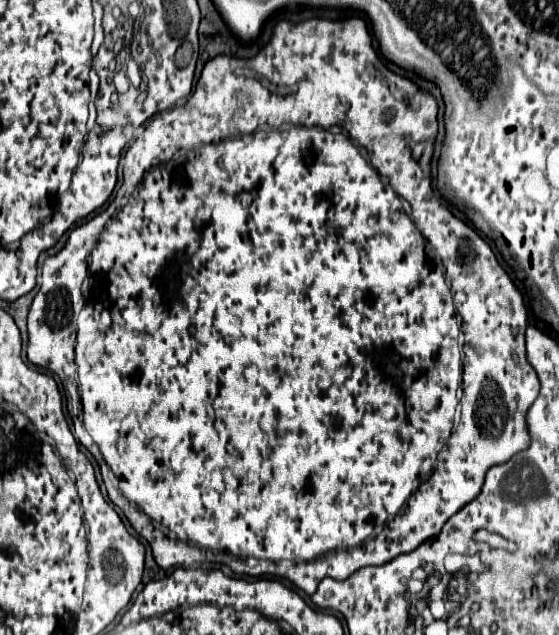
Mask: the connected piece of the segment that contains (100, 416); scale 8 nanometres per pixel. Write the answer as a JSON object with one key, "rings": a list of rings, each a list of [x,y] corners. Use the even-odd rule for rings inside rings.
{"rings":[[[312,18],[312,20],[304,20],[304,22],[300,22],[300,24],[290,24],[290,22],[288,22],[288,20],[282,20],[282,22],[278,22],[278,24],[276,24],[276,28],[274,28],[274,34],[272,34],[272,40],[270,40],[270,42],[268,42],[268,46],[264,46],[264,48],[262,48],[262,50],[260,50],[260,52],[258,52],[258,56],[256,56],[256,58],[250,58],[250,60],[248,60],[248,62],[246,62],[246,60],[240,60],[240,58],[230,58],[230,56],[216,56],[216,58],[212,58],[212,60],[210,60],[210,62],[206,62],[206,66],[204,66],[204,70],[202,70],[202,76],[200,76],[200,80],[198,80],[198,84],[196,84],[196,90],[194,90],[194,94],[192,94],[192,98],[190,98],[190,100],[188,100],[188,102],[186,102],[186,104],[184,104],[184,106],[178,106],[178,108],[174,108],[174,110],[168,110],[168,112],[162,112],[162,114],[158,114],[158,116],[156,116],[156,118],[154,118],[154,120],[152,120],[152,122],[150,122],[150,124],[148,124],[148,126],[146,126],[146,130],[144,130],[144,132],[142,132],[142,136],[140,136],[140,138],[138,138],[138,140],[136,140],[136,142],[134,142],[134,144],[131,144],[131,145],[130,145],[130,146],[129,146],[129,148],[128,148],[128,149],[127,149],[127,151],[126,151],[126,162],[124,162],[124,184],[123,184],[123,185],[122,185],[122,188],[121,188],[121,190],[119,190],[119,192],[118,192],[118,193],[119,193],[119,194],[118,194],[118,198],[116,198],[116,200],[114,200],[114,202],[112,202],[112,204],[110,204],[110,206],[108,206],[108,208],[106,208],[106,212],[100,212],[100,214],[96,214],[96,216],[94,216],[94,218],[92,218],[92,220],[88,220],[88,222],[86,222],[86,224],[82,224],[82,226],[78,226],[78,228],[74,228],[74,230],[72,230],[72,232],[70,232],[70,238],[68,238],[68,242],[66,242],[66,246],[64,246],[64,248],[62,248],[62,250],[60,250],[60,252],[58,252],[58,254],[56,254],[56,256],[48,256],[48,258],[46,258],[46,260],[44,260],[44,266],[42,266],[42,284],[40,284],[40,290],[38,290],[38,294],[36,294],[36,296],[34,296],[34,300],[32,300],[32,306],[30,306],[30,312],[28,312],[28,348],[26,348],[26,356],[28,356],[28,360],[30,360],[30,362],[32,362],[32,364],[36,364],[36,366],[40,366],[40,368],[46,368],[46,370],[50,370],[50,372],[54,372],[54,374],[56,374],[56,376],[58,376],[58,378],[60,378],[60,380],[62,380],[62,382],[70,382],[70,380],[72,380],[72,378],[74,378],[74,376],[76,376],[76,366],[77,366],[77,367],[78,367],[78,370],[77,370],[77,375],[78,375],[78,392],[80,392],[80,402],[82,402],[82,420],[80,420],[80,418],[74,418],[74,420],[72,420],[72,422],[74,422],[74,437],[75,437],[75,439],[76,439],[76,441],[77,441],[77,442],[78,442],[78,443],[79,443],[79,444],[80,444],[80,445],[83,445],[83,446],[86,446],[86,448],[88,448],[88,450],[90,450],[90,452],[92,452],[92,454],[96,454],[96,456],[94,456],[94,458],[95,458],[95,459],[96,459],[96,461],[97,461],[97,462],[98,462],[98,464],[100,464],[100,471],[101,471],[101,475],[102,475],[102,478],[104,478],[104,484],[106,484],[106,488],[108,488],[108,496],[110,496],[110,500],[112,500],[112,502],[114,502],[114,504],[116,504],[116,506],[118,506],[118,508],[120,508],[120,510],[122,510],[122,512],[124,512],[124,514],[126,514],[126,518],[128,518],[128,520],[130,520],[130,524],[132,524],[132,526],[134,526],[134,528],[136,528],[136,532],[138,532],[138,534],[140,534],[140,536],[144,536],[144,538],[146,538],[146,540],[148,540],[148,544],[150,544],[150,548],[152,548],[152,554],[154,554],[154,560],[156,560],[156,564],[158,564],[158,566],[160,566],[160,568],[164,568],[164,570],[168,570],[168,568],[172,568],[172,566],[184,566],[184,568],[194,568],[194,566],[196,566],[196,568],[198,568],[198,566],[204,566],[204,564],[226,564],[226,566],[230,566],[230,568],[232,568],[232,572],[236,572],[236,574],[248,574],[248,576],[266,576],[266,574],[268,574],[268,576],[280,576],[280,578],[288,578],[288,580],[290,580],[290,582],[292,582],[292,584],[294,584],[294,586],[298,586],[298,588],[300,588],[300,590],[304,590],[304,592],[306,592],[306,594],[314,594],[314,592],[316,592],[316,586],[318,586],[318,582],[320,582],[320,580],[322,580],[322,578],[326,578],[326,576],[330,576],[330,578],[334,578],[334,580],[346,580],[346,578],[348,578],[348,576],[350,576],[350,574],[354,574],[354,572],[356,572],[356,570],[360,570],[360,568],[364,568],[364,566],[380,566],[380,564],[386,564],[386,562],[390,562],[390,560],[394,560],[394,558],[396,558],[396,556],[400,556],[400,554],[406,554],[406,552],[412,552],[412,550],[416,550],[416,548],[418,548],[418,546],[420,546],[420,544],[422,544],[422,542],[426,542],[426,540],[428,540],[428,538],[432,538],[432,536],[436,536],[436,534],[438,534],[438,532],[440,532],[440,530],[442,530],[442,526],[444,526],[444,524],[446,524],[446,520],[448,520],[448,518],[450,518],[450,516],[452,516],[452,514],[456,514],[456,512],[458,512],[458,510],[460,510],[460,508],[462,508],[462,507],[463,507],[463,506],[466,506],[466,504],[468,504],[468,502],[470,502],[470,500],[474,500],[474,498],[476,498],[476,496],[478,496],[478,494],[480,494],[480,490],[482,490],[482,484],[484,484],[484,476],[486,476],[486,472],[488,472],[488,470],[490,470],[490,468],[492,468],[492,466],[498,466],[498,464],[504,464],[504,462],[508,462],[508,460],[510,460],[510,458],[512,458],[512,456],[514,456],[514,454],[518,454],[518,452],[522,452],[522,450],[526,450],[526,448],[528,448],[528,446],[530,446],[530,432],[528,432],[528,428],[526,428],[526,412],[528,412],[528,408],[530,408],[530,406],[532,406],[532,402],[534,402],[534,400],[536,400],[536,398],[538,398],[538,392],[540,392],[540,380],[538,380],[538,376],[536,376],[536,372],[534,372],[534,368],[532,368],[532,366],[530,366],[530,364],[528,364],[528,360],[526,360],[526,349],[525,349],[525,332],[526,332],[526,329],[527,329],[527,327],[528,327],[528,325],[529,325],[529,323],[528,323],[528,309],[527,309],[527,308],[526,308],[526,306],[525,306],[525,302],[524,302],[524,297],[523,297],[523,295],[522,295],[522,294],[520,294],[520,292],[518,292],[518,288],[516,288],[516,286],[514,286],[514,284],[512,284],[512,280],[510,280],[510,276],[508,276],[508,274],[506,274],[506,272],[504,272],[504,268],[502,268],[502,266],[500,266],[500,264],[498,264],[498,260],[496,260],[496,256],[494,256],[494,252],[492,252],[492,250],[490,250],[490,246],[488,246],[488,244],[486,244],[486,242],[484,242],[484,240],[482,240],[482,238],[480,238],[480,236],[478,236],[478,234],[476,234],[476,232],[474,232],[474,230],[472,230],[472,228],[470,228],[470,226],[466,226],[466,224],[464,224],[464,222],[462,222],[462,220],[458,220],[458,218],[456,218],[456,216],[452,216],[452,212],[450,212],[450,210],[446,210],[446,208],[444,208],[444,206],[442,206],[442,204],[440,204],[440,202],[438,202],[438,198],[436,198],[436,194],[434,194],[434,192],[432,192],[432,188],[430,188],[430,158],[432,158],[432,148],[434,148],[434,140],[436,140],[436,130],[438,130],[438,122],[436,122],[436,114],[438,114],[438,104],[436,104],[436,100],[434,100],[434,96],[430,96],[430,94],[428,94],[428,92],[422,92],[422,90],[418,90],[418,86],[416,86],[416,84],[414,84],[414,82],[410,82],[410,80],[406,80],[406,78],[402,78],[402,76],[396,76],[396,74],[394,74],[394,72],[392,72],[392,71],[391,71],[391,70],[390,70],[390,69],[388,69],[388,68],[387,68],[387,66],[386,66],[386,65],[385,65],[385,63],[384,63],[384,62],[383,62],[383,61],[382,61],[382,60],[381,60],[381,58],[380,58],[380,57],[379,57],[379,55],[378,55],[378,53],[377,53],[377,52],[374,52],[374,48],[372,48],[372,42],[370,42],[370,34],[368,34],[368,30],[366,30],[366,22],[364,22],[364,20],[362,20],[362,18],[348,18],[348,20],[342,20],[342,22],[334,22],[334,20],[322,20],[322,18]],[[378,168],[390,168],[390,174],[388,174],[388,180],[390,180],[390,182],[388,182],[388,184],[384,184],[384,182],[382,182],[382,178],[380,178],[380,176],[382,176],[382,172],[378,172]],[[400,196],[402,196],[402,198],[404,198],[404,200],[408,200],[408,202],[410,202],[410,206],[412,206],[412,218],[414,218],[414,222],[412,222],[412,220],[410,220],[410,216],[408,216],[408,214],[406,214],[406,212],[404,212],[404,206],[402,206],[402,200],[400,200]],[[428,242],[430,242],[430,244],[432,244],[432,246],[434,246],[434,248],[436,248],[436,252],[438,252],[438,254],[440,254],[440,258],[442,258],[442,264],[444,264],[444,268],[442,268],[442,264],[440,264],[440,260],[438,260],[438,256],[436,256],[436,254],[434,254],[434,250],[432,250],[432,248],[430,248],[430,244],[428,244]],[[416,294],[418,294],[418,296],[420,296],[420,294],[422,294],[422,296],[426,296],[426,298],[430,298],[430,300],[434,300],[434,304],[426,304],[426,306],[424,306],[424,304],[420,304],[420,302],[416,302]],[[454,310],[456,310],[456,312],[458,312],[458,314],[460,314],[460,316],[462,316],[462,334],[464,334],[464,344],[462,344],[462,350],[460,350],[460,344],[458,344],[458,334],[460,334],[460,330],[458,330],[458,324],[456,324],[456,312],[454,312]],[[76,328],[78,328],[78,338],[76,338],[76,364],[74,364],[74,332],[76,332]],[[454,360],[458,360],[458,364],[462,364],[462,383],[459,383],[459,388],[462,388],[462,400],[460,400],[460,404],[462,404],[462,414],[460,414],[460,424],[458,424],[458,426],[456,426],[456,430],[454,430],[454,436],[450,436],[450,432],[452,432],[452,420],[454,420]],[[146,516],[148,516],[148,518],[150,518],[150,520],[154,520],[154,522],[156,522],[156,524],[160,524],[160,526],[164,526],[164,528],[154,528],[154,524],[150,524],[150,520],[146,520]]]}

